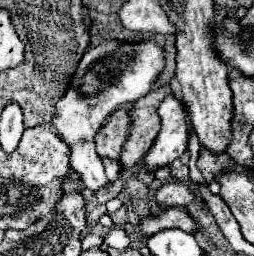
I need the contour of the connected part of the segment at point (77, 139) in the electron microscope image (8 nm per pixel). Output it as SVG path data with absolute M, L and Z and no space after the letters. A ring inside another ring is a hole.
M111 40L99 44L97 48L91 48L79 62L65 98L57 102L57 114L53 118L53 126L71 148L71 168L81 176L83 184L89 190L97 192L109 186L103 164L95 154L93 146L99 126L103 126L103 120L119 104L135 102L149 92L151 84L157 80L157 76L165 66L163 56L165 56L163 48L153 40L141 44Z

